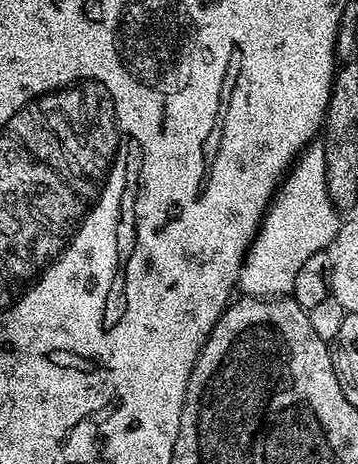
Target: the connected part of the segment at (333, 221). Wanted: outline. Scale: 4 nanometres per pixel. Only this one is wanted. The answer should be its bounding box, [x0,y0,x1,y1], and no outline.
[239,143,342,297]

